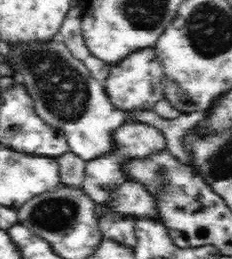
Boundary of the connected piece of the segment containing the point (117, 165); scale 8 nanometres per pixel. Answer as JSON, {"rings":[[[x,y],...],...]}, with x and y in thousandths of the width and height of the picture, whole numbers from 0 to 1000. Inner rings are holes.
{"rings":[[[543,459],[491,510],[487,575],[453,587],[444,598],[392,610],[371,622],[366,676],[358,687],[358,726],[388,753],[388,772],[405,772],[418,788],[466,788],[491,772],[491,741],[517,710],[552,699],[552,668],[543,641],[578,618],[638,618],[655,602],[672,602],[681,587],[698,587],[720,568],[720,548],[703,510],[668,486],[638,475]]]}

